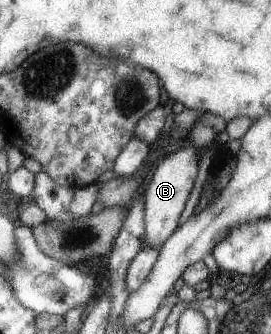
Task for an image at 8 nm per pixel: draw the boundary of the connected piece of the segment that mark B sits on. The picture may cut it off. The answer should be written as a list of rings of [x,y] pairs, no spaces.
[[[203,112],[200,117],[191,125],[187,135],[182,133],[183,144],[166,154],[154,165],[154,169],[148,174],[144,183],[144,207],[143,207],[143,247],[154,246],[160,249],[161,245],[171,236],[176,229],[176,222],[184,203],[192,189],[194,177],[196,177],[196,161],[198,161],[198,149],[212,141],[216,133],[224,129],[224,118],[210,112]]]

